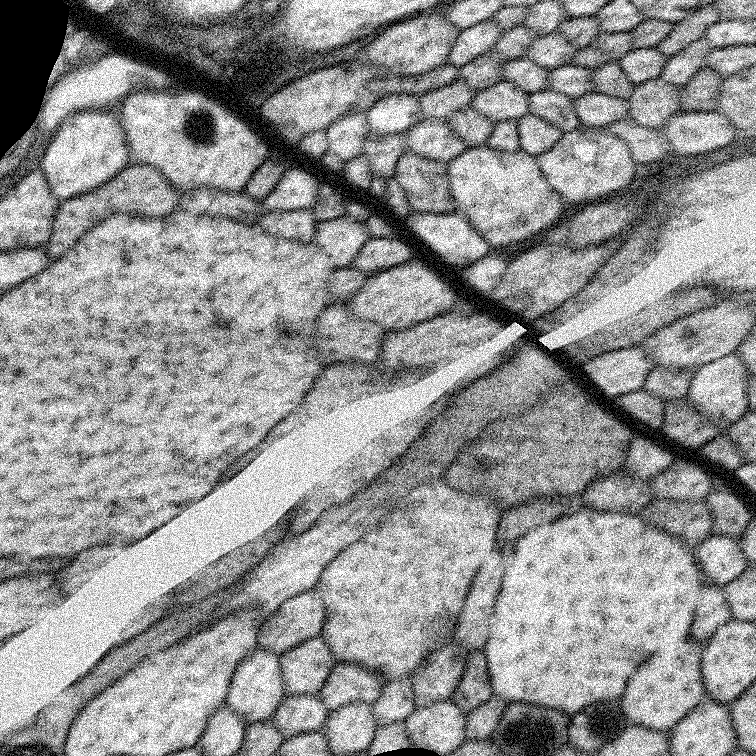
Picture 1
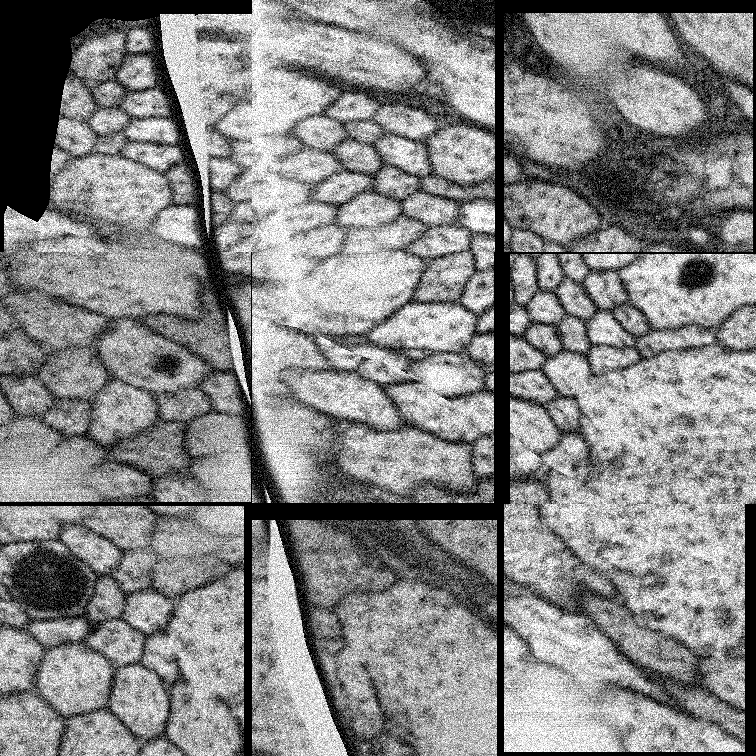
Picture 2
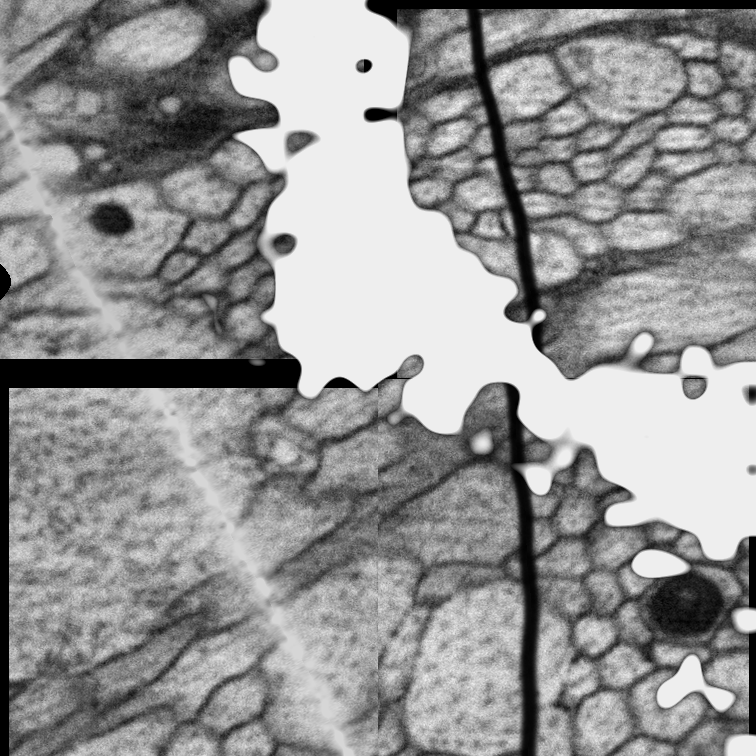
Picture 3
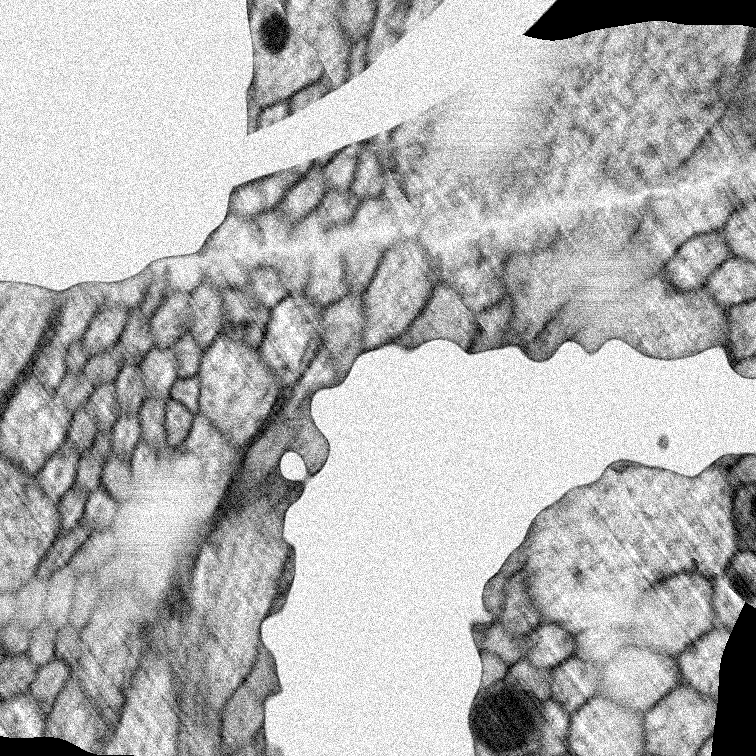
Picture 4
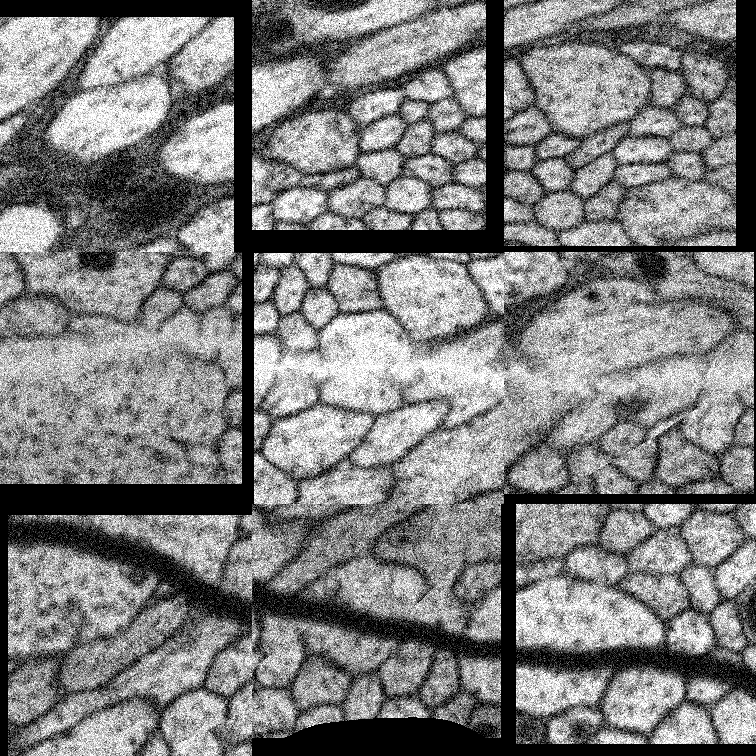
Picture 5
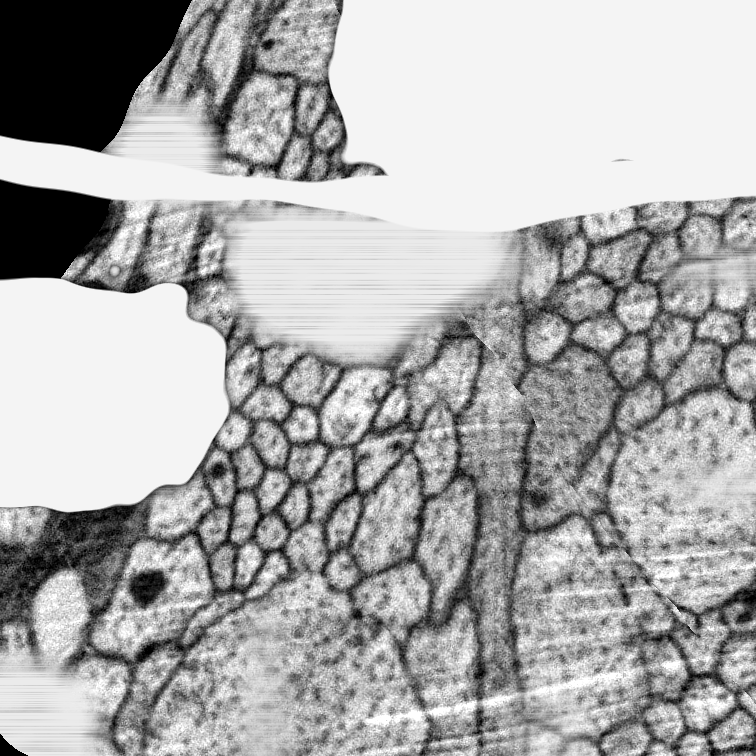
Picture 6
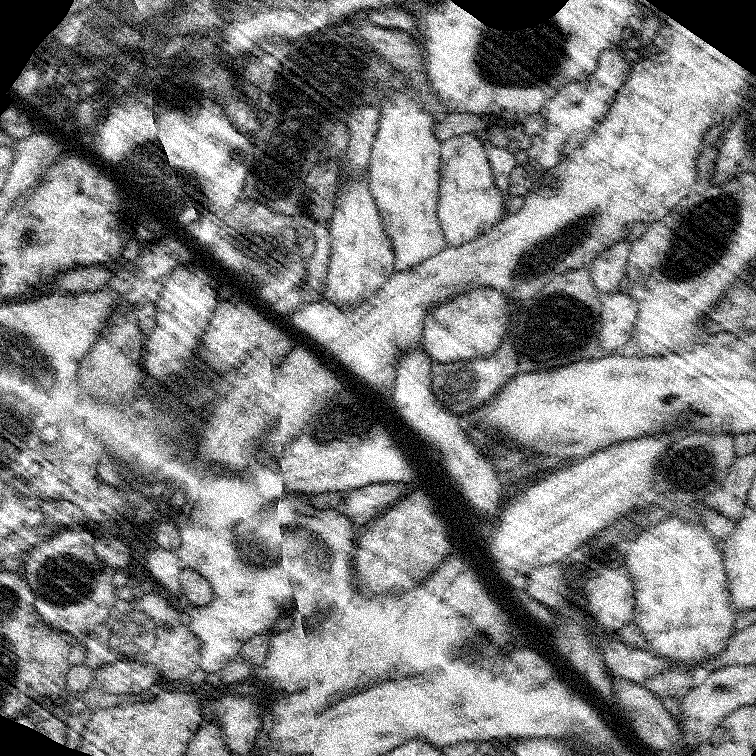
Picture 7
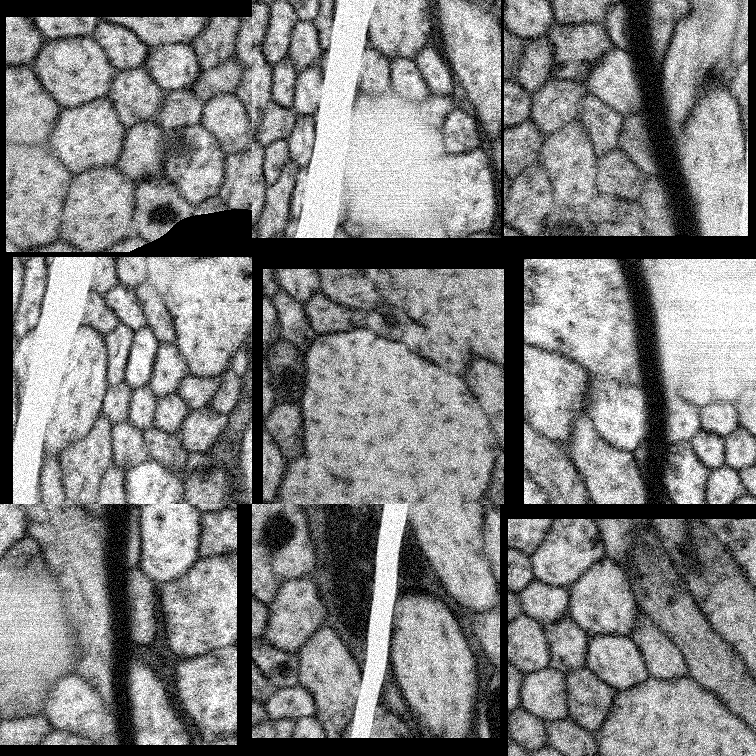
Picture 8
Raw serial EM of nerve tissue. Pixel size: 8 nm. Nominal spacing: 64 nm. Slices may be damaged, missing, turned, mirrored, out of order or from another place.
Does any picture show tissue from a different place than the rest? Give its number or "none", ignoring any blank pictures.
7

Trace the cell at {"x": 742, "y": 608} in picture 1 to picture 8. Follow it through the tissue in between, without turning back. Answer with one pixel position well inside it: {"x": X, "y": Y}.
{"x": 135, "y": 97}

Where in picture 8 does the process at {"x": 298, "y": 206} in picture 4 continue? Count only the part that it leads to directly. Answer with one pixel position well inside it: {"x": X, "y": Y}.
{"x": 753, "y": 415}

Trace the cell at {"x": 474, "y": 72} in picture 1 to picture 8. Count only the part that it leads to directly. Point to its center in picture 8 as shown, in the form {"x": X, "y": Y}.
{"x": 369, "y": 70}

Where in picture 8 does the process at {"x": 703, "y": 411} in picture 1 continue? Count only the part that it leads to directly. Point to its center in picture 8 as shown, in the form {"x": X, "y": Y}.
{"x": 624, "y": 80}

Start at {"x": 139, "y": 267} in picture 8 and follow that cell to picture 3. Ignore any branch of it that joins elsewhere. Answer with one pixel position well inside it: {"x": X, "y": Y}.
{"x": 593, "y": 167}

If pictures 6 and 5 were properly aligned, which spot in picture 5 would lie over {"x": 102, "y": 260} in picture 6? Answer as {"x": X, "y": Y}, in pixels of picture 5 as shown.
{"x": 314, "y": 14}

